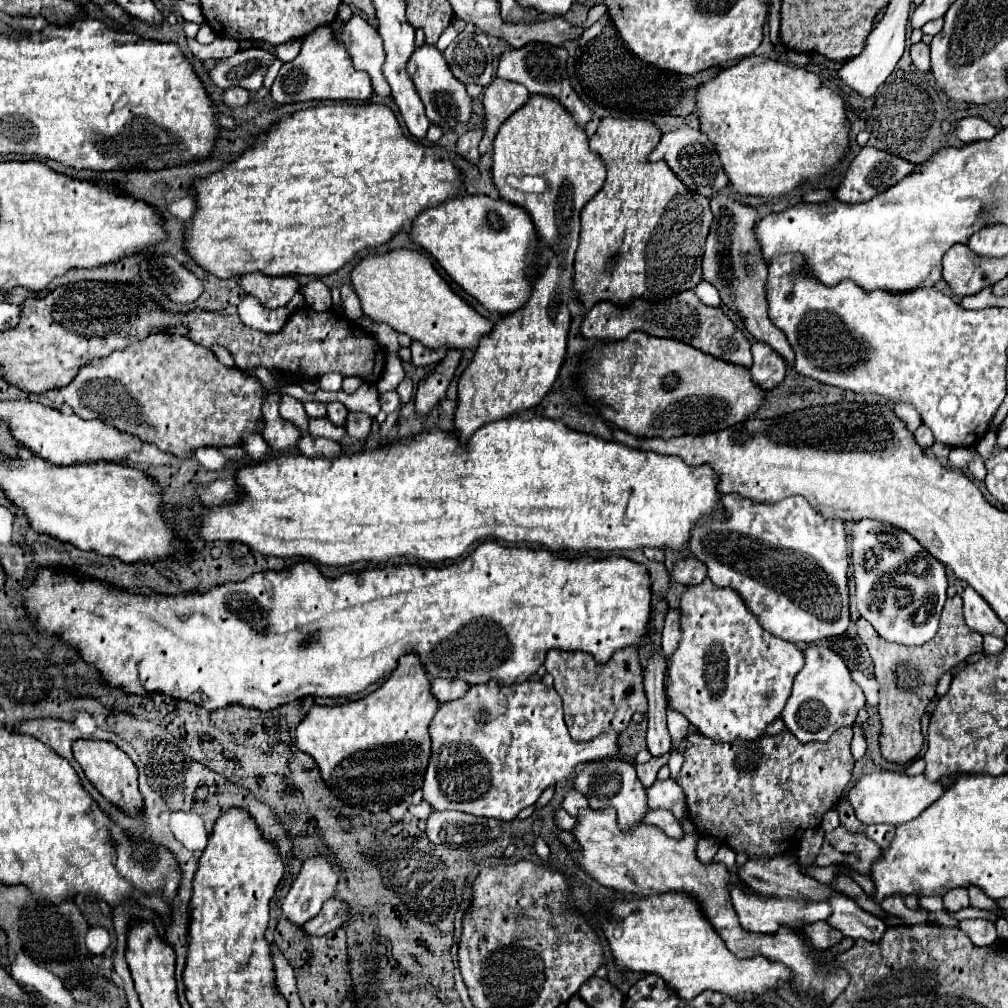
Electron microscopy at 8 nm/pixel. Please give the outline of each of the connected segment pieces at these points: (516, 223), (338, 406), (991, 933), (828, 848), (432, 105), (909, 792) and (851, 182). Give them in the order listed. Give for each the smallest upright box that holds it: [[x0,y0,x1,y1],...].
[[410,194,538,314],[326,402,346,426],[958,919,996,946],[816,826,880,876],[408,46,472,130],[844,770,944,824],[834,146,918,202]]

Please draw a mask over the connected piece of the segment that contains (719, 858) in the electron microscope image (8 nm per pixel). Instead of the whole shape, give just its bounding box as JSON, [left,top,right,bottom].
[714,846,736,870]

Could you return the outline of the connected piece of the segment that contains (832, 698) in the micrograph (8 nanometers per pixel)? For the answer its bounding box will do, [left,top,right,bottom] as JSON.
[780,646,864,742]

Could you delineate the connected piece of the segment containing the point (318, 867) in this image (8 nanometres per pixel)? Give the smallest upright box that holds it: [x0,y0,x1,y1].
[284,856,338,926]

